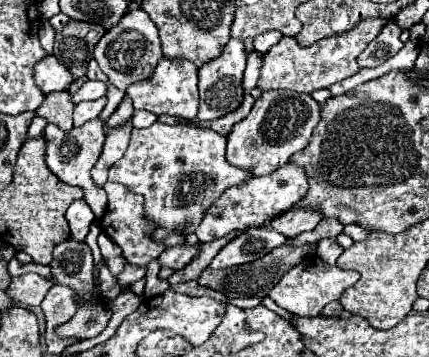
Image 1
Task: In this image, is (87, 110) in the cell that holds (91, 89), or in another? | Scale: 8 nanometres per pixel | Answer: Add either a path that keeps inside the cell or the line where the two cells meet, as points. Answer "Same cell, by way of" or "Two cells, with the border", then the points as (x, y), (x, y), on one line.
Two cells, with the border (75, 104), (81, 103), (82, 101), (93, 101), (99, 99), (100, 97), (106, 96)

